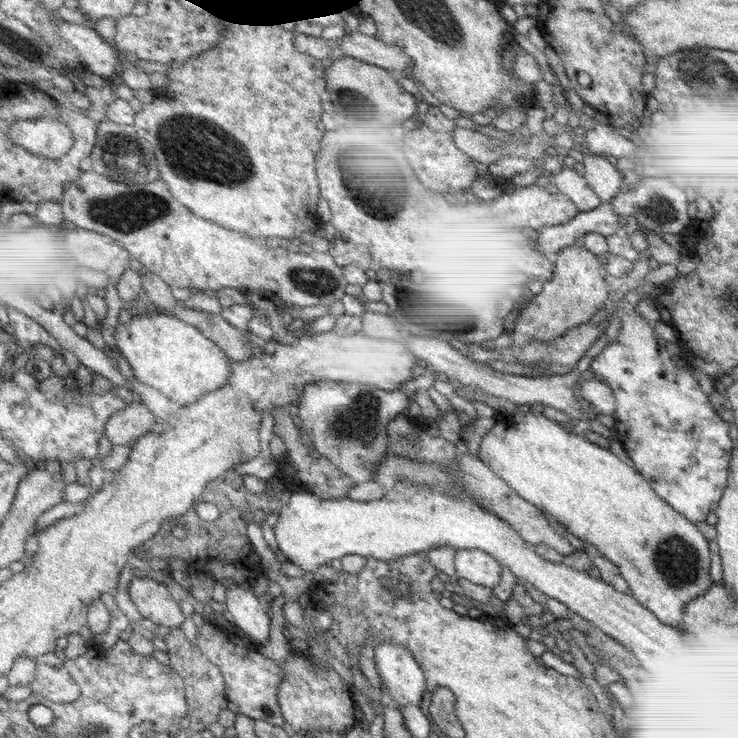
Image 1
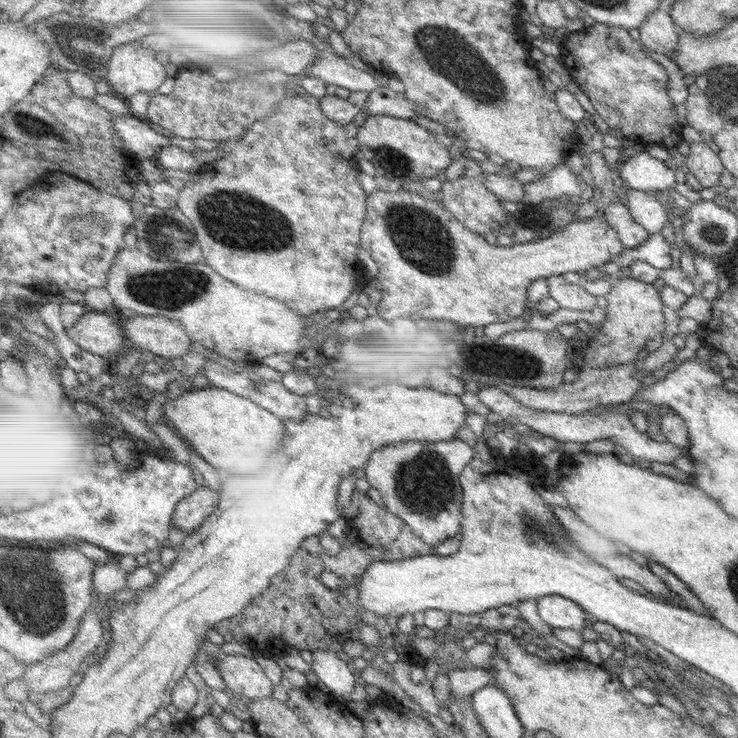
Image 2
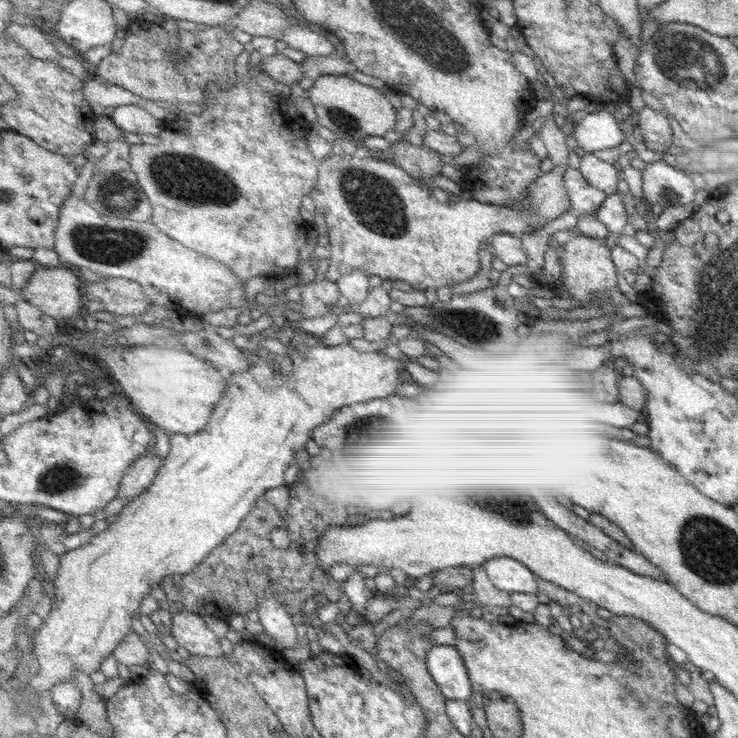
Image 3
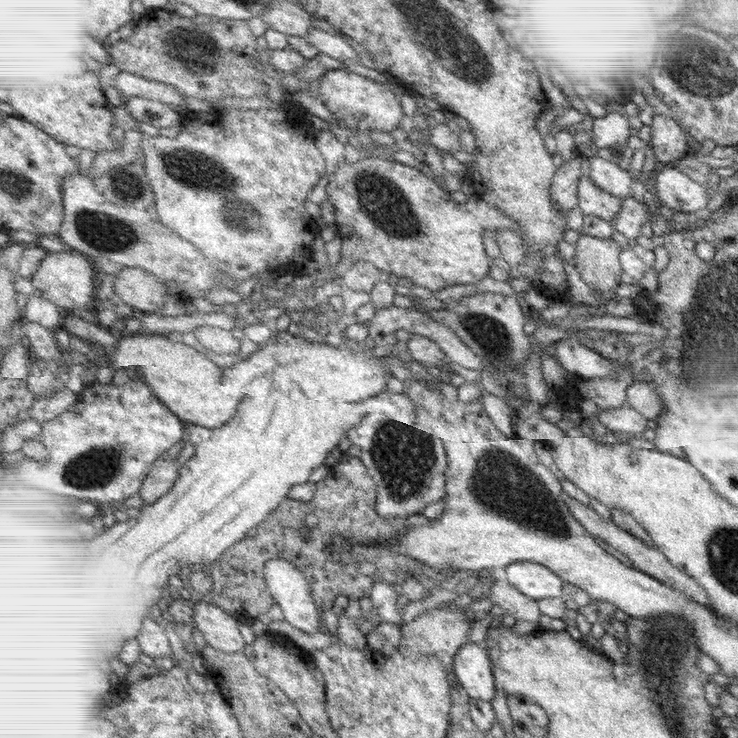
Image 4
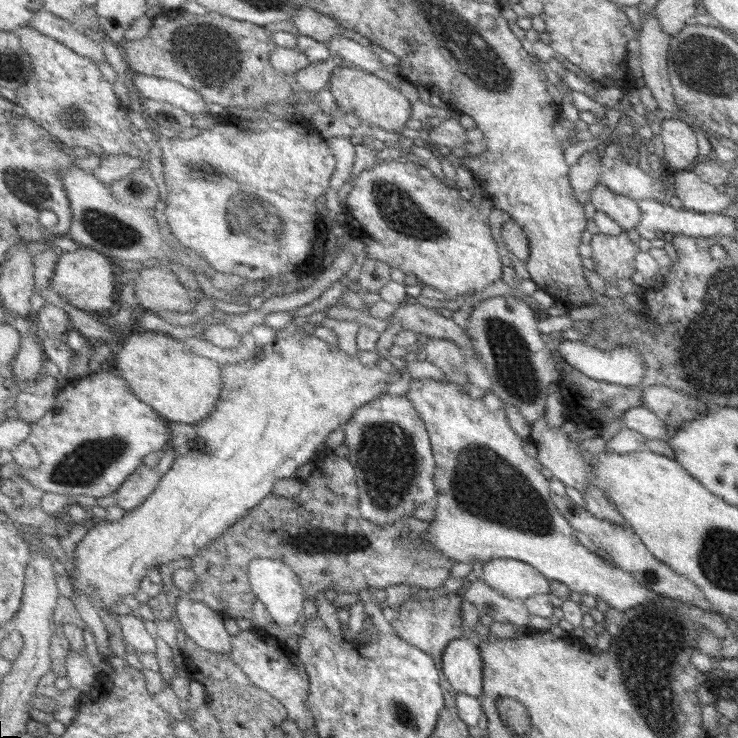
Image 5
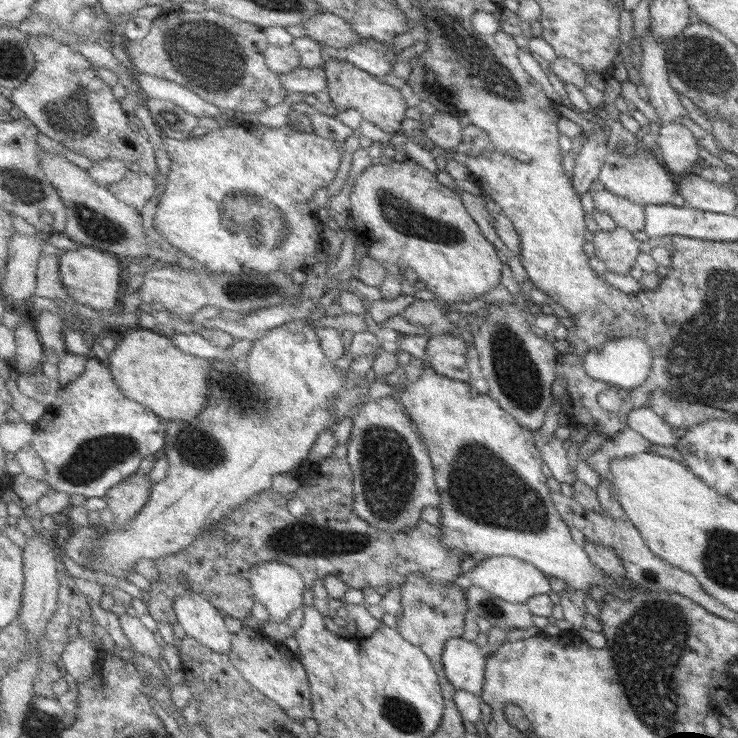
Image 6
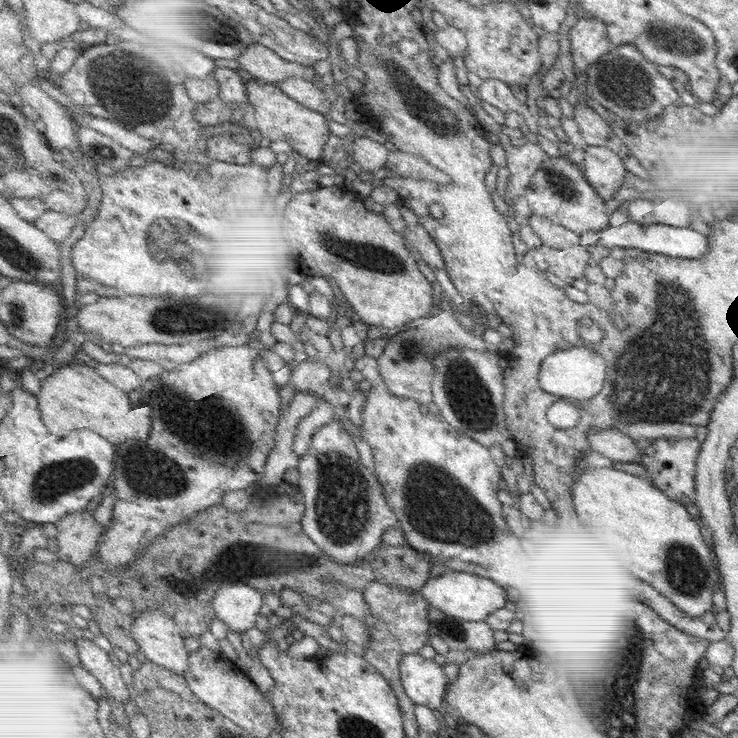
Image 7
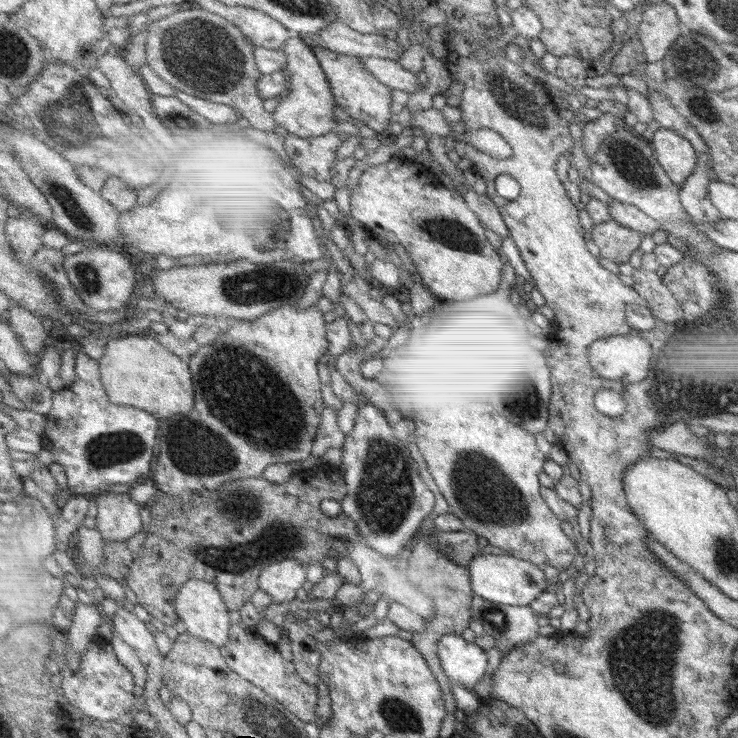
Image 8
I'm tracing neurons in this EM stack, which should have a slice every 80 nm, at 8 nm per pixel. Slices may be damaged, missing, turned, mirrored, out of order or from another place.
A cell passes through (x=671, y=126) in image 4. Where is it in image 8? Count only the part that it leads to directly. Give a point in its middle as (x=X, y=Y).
(x=678, y=158)

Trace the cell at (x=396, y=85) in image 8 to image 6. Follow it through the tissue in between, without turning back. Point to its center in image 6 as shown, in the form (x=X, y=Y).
(x=369, y=60)

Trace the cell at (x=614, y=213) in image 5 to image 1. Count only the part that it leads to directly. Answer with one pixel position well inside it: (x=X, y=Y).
(x=567, y=182)

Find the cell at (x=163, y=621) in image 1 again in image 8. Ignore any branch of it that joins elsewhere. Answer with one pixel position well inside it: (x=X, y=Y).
(x=200, y=606)

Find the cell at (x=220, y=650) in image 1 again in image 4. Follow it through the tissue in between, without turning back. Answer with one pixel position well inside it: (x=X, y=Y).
(x=293, y=669)

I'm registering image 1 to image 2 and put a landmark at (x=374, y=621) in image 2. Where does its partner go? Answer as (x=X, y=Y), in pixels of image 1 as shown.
(x=289, y=560)

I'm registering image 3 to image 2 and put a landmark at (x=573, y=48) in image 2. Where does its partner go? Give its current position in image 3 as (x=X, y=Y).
(x=527, y=9)

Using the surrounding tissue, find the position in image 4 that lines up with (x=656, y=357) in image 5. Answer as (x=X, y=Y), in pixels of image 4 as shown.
(x=642, y=356)

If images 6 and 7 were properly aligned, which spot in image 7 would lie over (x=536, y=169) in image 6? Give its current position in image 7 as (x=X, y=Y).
(x=465, y=193)

